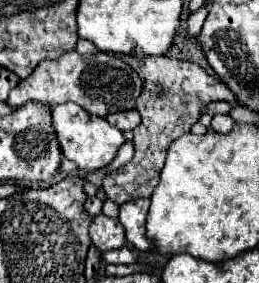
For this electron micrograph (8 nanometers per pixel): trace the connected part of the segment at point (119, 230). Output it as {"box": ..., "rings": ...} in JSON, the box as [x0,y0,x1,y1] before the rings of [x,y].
{"box":[90,215,126,253],"rings":[[[106,215],[94,217],[94,221],[90,225],[90,239],[100,253],[110,251],[110,249],[120,249],[126,245],[124,227],[120,225],[120,221],[110,219]]]}

